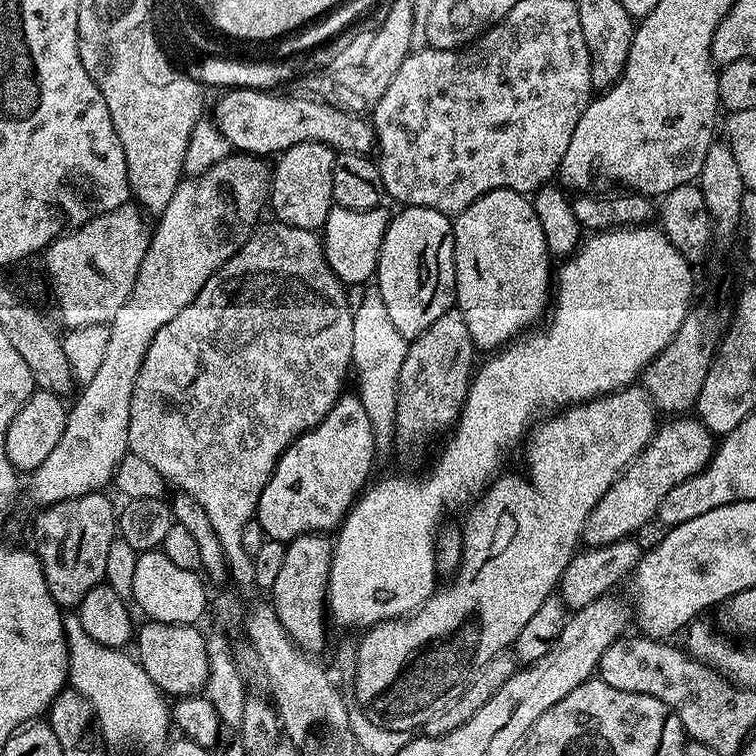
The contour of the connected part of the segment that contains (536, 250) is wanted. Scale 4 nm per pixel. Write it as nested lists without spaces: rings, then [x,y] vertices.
[[[499,188],[482,194],[452,220],[452,241],[456,263],[455,307],[460,309],[462,318],[466,318],[466,327],[477,349],[499,350],[525,333],[538,316],[545,315],[554,272],[548,269],[550,253],[546,234],[542,234],[542,222],[538,222],[536,207],[525,193]]]

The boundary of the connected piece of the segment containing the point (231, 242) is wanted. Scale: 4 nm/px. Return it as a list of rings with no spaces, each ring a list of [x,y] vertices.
[[[229,154],[205,172],[189,175],[180,181],[178,190],[174,190],[174,198],[170,198],[170,206],[166,206],[166,210],[155,221],[156,226],[154,224],[144,261],[136,276],[136,285],[122,310],[118,310],[112,319],[110,340],[106,344],[99,369],[95,371],[94,378],[79,389],[81,392],[76,405],[68,408],[66,430],[62,430],[58,446],[54,446],[46,462],[42,462],[42,466],[30,474],[32,500],[36,506],[51,506],[63,500],[85,496],[107,489],[107,484],[109,487],[113,483],[118,462],[129,455],[130,398],[134,394],[134,382],[138,378],[138,370],[142,370],[146,350],[154,334],[158,334],[162,326],[169,324],[200,293],[201,286],[242,247],[261,223],[260,211],[263,208],[265,211],[270,200],[270,168],[264,164],[267,163],[255,156]]]

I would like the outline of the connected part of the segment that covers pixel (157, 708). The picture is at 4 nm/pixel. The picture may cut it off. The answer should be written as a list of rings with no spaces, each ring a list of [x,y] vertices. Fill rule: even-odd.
[[[76,614],[64,616],[64,637],[68,640],[68,678],[71,687],[77,688],[90,702],[103,739],[109,745],[128,744],[131,740],[144,748],[160,743],[163,745],[169,739],[170,704],[150,674],[146,674],[139,659],[127,651],[94,642],[94,638],[82,630],[82,622]]]

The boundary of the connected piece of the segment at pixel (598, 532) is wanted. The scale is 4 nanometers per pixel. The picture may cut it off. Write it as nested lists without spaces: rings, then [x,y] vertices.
[[[672,418],[669,420],[672,421],[665,428],[664,425],[657,427],[656,435],[652,437],[652,441],[624,469],[623,476],[614,482],[614,486],[610,486],[610,490],[606,494],[602,494],[598,506],[594,506],[590,518],[586,518],[582,540],[587,547],[601,548],[619,540],[629,539],[633,534],[636,534],[632,532],[638,531],[648,519],[651,521],[655,517],[656,508],[662,502],[662,498],[666,498],[666,494],[670,494],[670,490],[674,490],[674,486],[678,486],[678,482],[686,482],[686,478],[697,476],[712,460],[714,436],[709,432],[707,426],[695,418]]]

